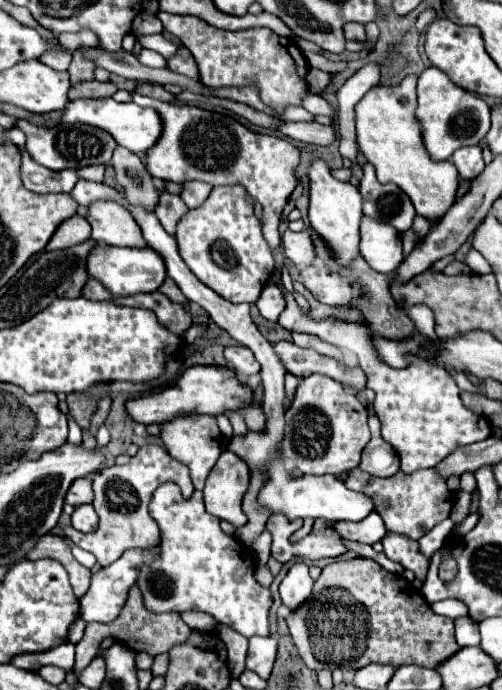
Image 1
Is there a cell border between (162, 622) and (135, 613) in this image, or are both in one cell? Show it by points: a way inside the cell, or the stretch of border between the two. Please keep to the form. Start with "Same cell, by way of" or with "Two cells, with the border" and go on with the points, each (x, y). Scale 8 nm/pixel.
Same cell, by way of (150, 617)

